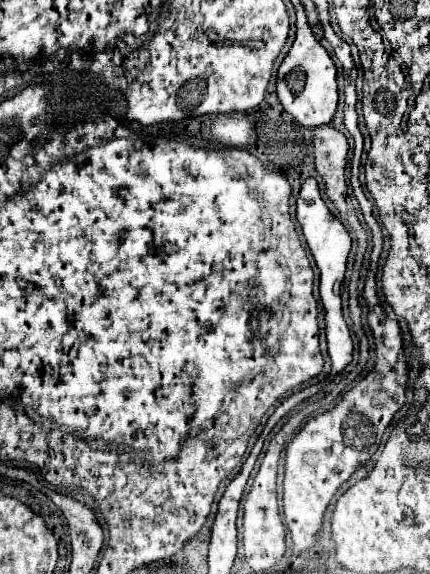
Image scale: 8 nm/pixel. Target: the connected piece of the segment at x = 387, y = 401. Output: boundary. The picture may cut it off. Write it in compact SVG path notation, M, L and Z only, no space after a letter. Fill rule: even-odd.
M346 99L344 103L346 103L344 125L350 131L350 135L354 137L354 156L350 168L351 187L358 203L360 203L364 221L372 231L372 243L374 243L365 279L364 301L366 301L370 315L372 315L372 317L368 315L368 325L370 325L370 331L374 337L376 361L378 361L378 367L382 365L382 369L378 373L372 369L364 379L358 381L358 385L354 385L350 391L344 393L344 397L340 399L340 403L336 407L328 409L322 415L308 419L306 425L300 429L300 433L296 437L292 437L286 445L282 503L284 503L286 525L290 529L294 545L298 549L308 549L314 545L314 535L318 533L318 529L322 525L324 509L328 507L334 493L356 471L358 465L364 465L374 455L374 451L382 439L384 429L388 427L388 423L392 421L396 411L404 405L404 389L407 387L408 371L411 368L411 365L404 359L400 327L394 319L384 315L380 301L378 301L378 295L376 295L376 263L378 263L378 257L382 251L382 231L380 231L380 225L376 223L376 219L372 217L372 205L368 203L359 180L364 138L358 129L358 123L356 123L356 113L354 113L356 99ZM400 361L402 361L402 381L398 375L398 363Z

